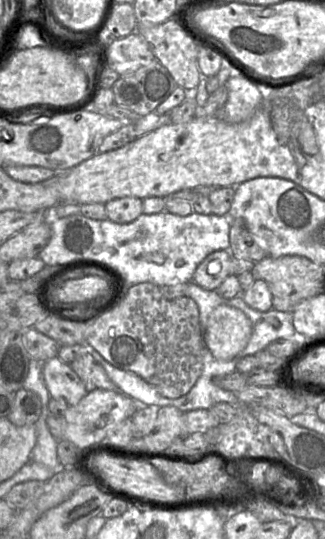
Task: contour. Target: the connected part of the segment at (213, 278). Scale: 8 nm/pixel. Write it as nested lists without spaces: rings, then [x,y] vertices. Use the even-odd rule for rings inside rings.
[[[218,250],[198,265],[192,281],[206,290],[216,290],[230,274],[231,253],[229,250]]]

